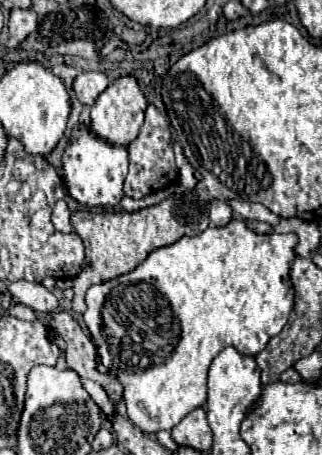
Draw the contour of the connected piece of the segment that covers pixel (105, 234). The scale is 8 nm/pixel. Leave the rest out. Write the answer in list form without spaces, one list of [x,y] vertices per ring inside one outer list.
[[[195,192],[173,194],[163,202],[137,210],[137,212],[91,212],[79,210],[73,212],[71,224],[75,232],[81,236],[85,244],[85,258],[87,258],[87,272],[81,272],[73,280],[75,295],[72,300],[72,309],[77,314],[84,314],[87,309],[85,292],[89,286],[107,282],[121,274],[135,270],[153,250],[177,242],[181,236],[197,236],[209,226],[209,212],[207,204],[199,202]]]

